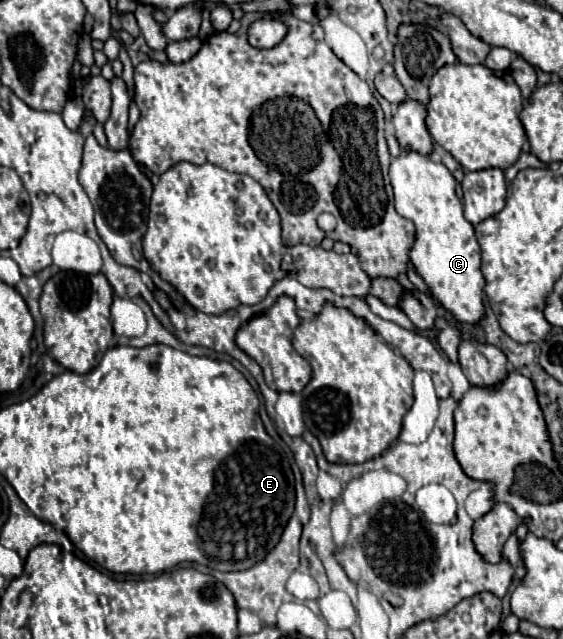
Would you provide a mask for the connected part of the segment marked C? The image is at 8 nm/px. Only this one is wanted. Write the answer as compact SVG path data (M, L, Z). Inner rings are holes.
M403 152L391 162L391 186L397 212L415 224L415 242L409 250L417 274L429 286L433 298L461 324L479 324L485 316L483 288L485 278L479 272L481 256L473 224L463 216L463 204L455 194L455 178L443 166L417 152Z

